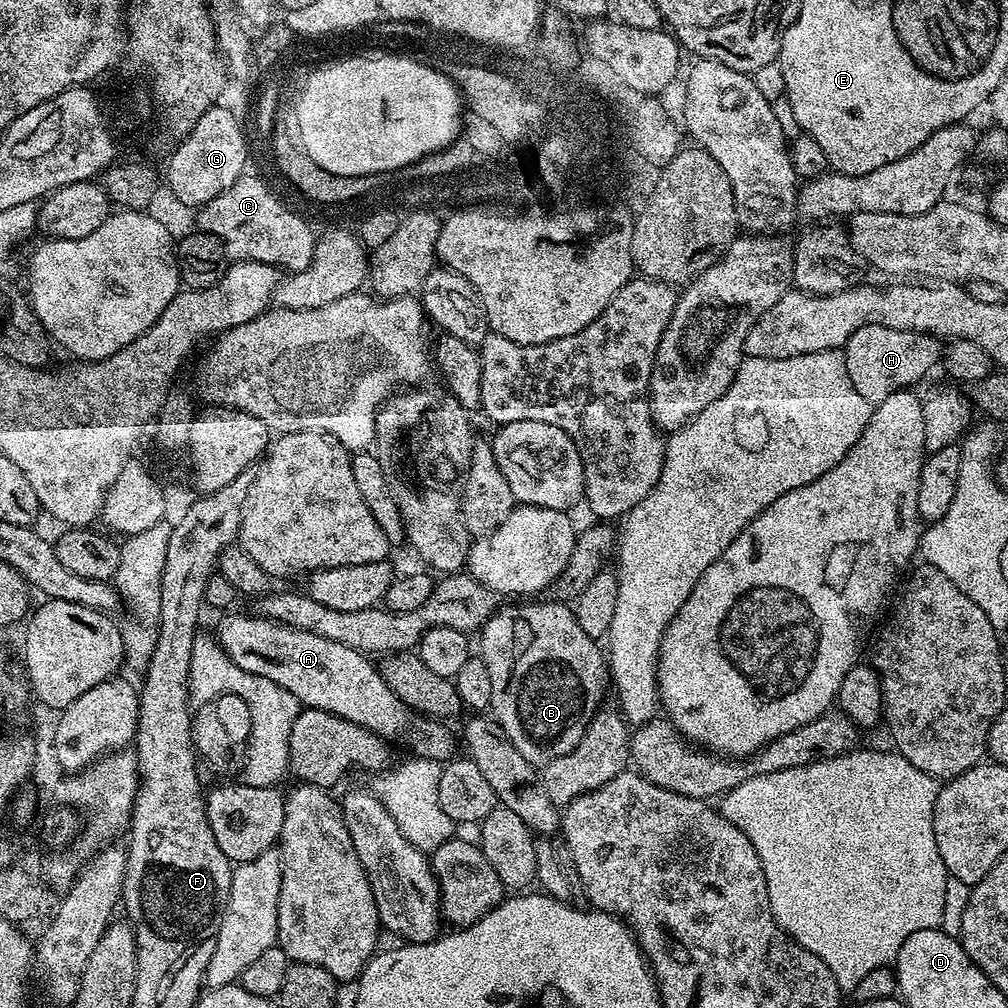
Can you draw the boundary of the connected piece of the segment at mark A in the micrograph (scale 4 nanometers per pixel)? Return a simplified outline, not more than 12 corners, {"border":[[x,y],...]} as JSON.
{"border":[[228,616],[236,666],[301,700],[453,755],[449,725],[419,715],[365,653],[265,616]]}

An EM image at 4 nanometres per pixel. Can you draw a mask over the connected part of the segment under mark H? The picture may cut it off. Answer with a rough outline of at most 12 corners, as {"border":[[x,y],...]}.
{"border":[[862,326],[843,353],[869,406],[942,360],[924,332]]}

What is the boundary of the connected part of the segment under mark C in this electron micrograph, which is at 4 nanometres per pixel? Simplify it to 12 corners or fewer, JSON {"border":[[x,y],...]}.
{"border":[[251,174],[200,205],[195,227],[233,261],[296,272],[309,224]]}

